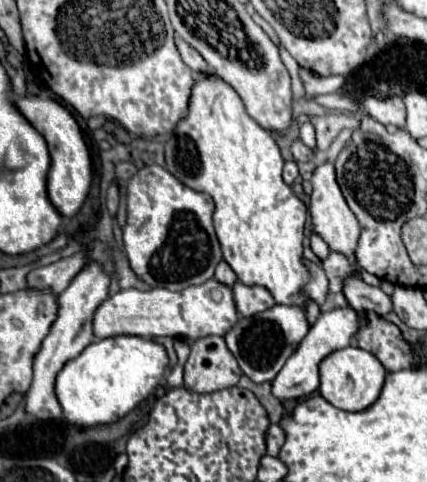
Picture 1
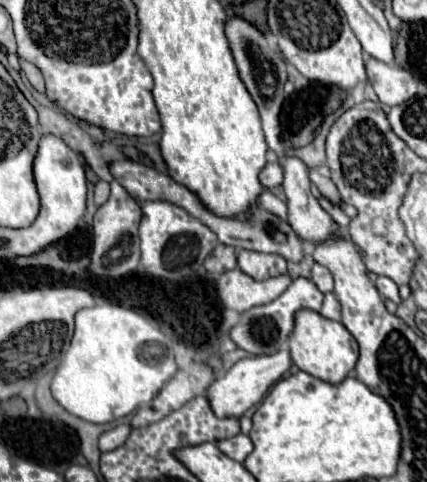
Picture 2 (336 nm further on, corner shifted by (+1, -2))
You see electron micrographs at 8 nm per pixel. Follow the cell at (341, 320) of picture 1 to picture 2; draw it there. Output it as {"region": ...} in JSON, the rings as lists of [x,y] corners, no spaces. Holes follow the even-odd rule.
{"region":[[[274,352],[270,356],[248,356],[242,358],[240,362],[236,362],[224,376],[216,378],[204,392],[212,412],[218,418],[240,418],[248,408],[252,408],[254,404],[258,404],[262,400],[262,396],[268,392],[268,388],[278,382],[292,366],[290,360],[290,352]]]}

